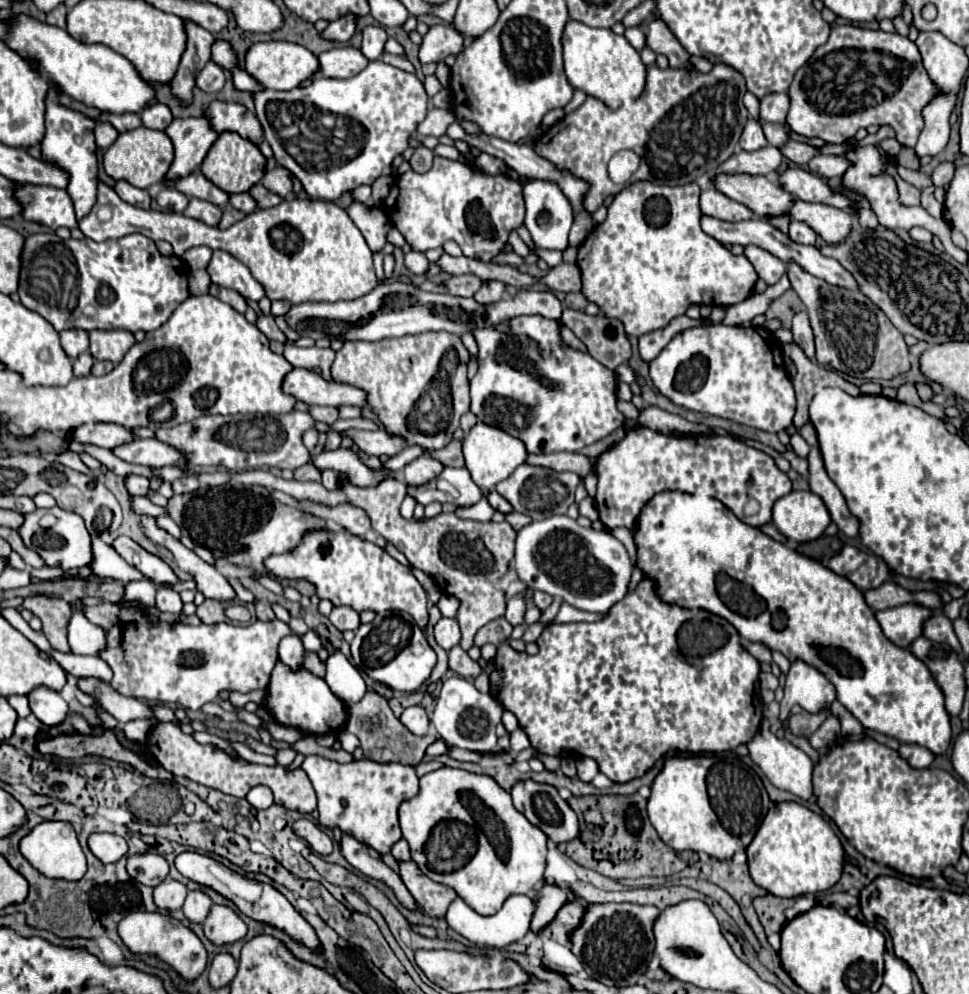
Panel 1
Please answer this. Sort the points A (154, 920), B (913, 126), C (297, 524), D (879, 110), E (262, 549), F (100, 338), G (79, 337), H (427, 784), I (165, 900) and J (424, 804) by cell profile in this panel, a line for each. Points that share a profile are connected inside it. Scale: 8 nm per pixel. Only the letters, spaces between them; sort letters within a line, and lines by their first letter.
A
B D
C E
F
G
H J
I

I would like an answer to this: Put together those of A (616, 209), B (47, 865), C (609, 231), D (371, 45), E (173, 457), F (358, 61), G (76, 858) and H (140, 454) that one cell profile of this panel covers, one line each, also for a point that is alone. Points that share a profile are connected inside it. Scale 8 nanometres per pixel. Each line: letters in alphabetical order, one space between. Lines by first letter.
A C
B G
D
E H
F

